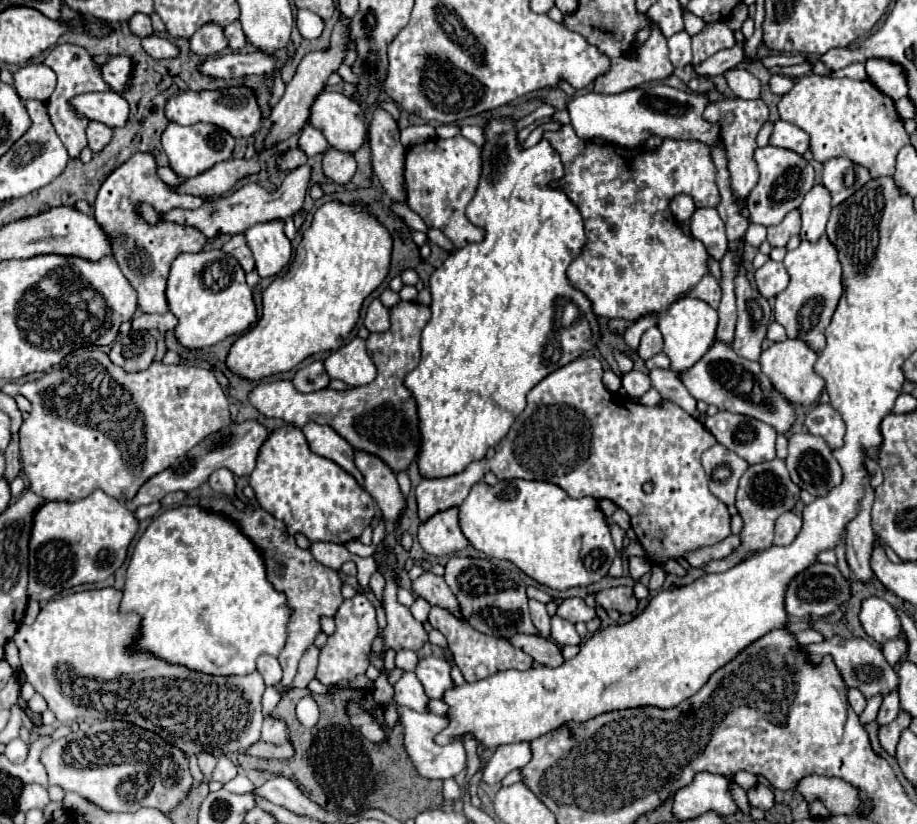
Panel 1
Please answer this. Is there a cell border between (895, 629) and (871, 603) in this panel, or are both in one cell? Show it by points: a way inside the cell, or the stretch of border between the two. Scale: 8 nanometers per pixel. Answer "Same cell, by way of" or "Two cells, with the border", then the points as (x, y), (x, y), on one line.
Same cell, by way of (887, 608)

